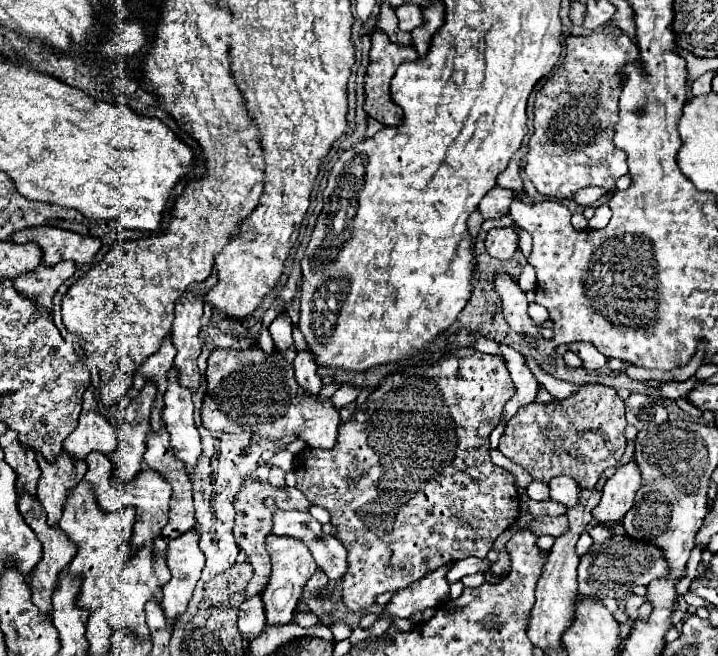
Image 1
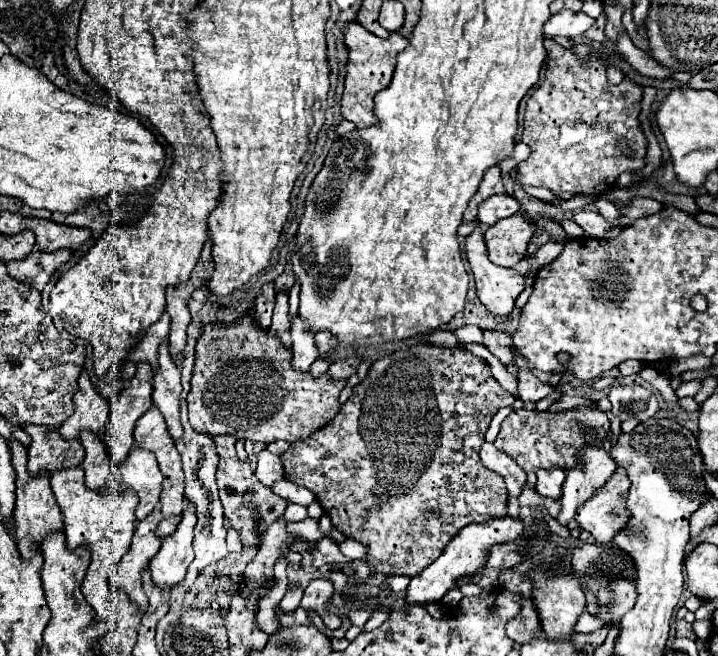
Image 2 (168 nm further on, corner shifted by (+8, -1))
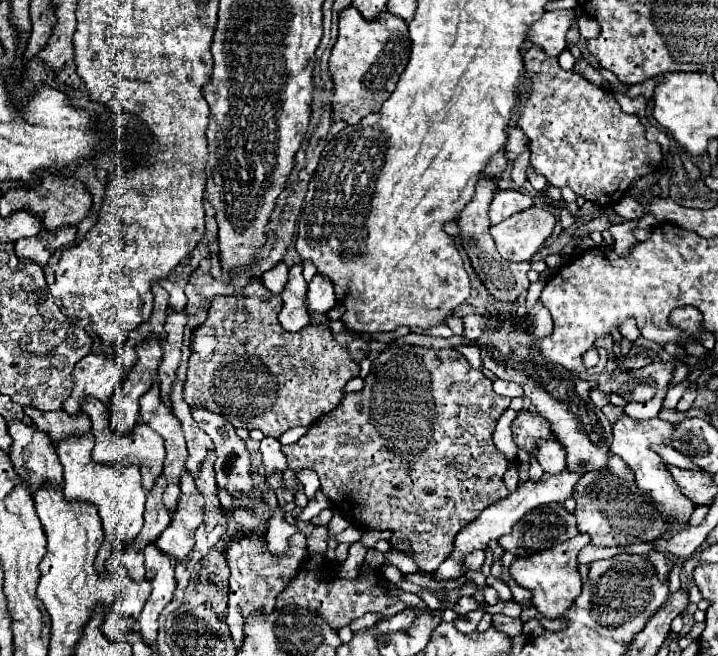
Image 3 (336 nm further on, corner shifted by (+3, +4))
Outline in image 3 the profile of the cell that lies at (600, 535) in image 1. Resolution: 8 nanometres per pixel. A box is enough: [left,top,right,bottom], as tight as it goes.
[509,534,591,618]

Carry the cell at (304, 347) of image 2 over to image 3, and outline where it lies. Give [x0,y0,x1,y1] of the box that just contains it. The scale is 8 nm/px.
[307,274,337,312]

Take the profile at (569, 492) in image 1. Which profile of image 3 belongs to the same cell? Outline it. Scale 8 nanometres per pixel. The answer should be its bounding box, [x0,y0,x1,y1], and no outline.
[535,436,567,474]

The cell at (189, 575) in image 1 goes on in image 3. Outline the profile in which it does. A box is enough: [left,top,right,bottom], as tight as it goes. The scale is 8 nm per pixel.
[155,472,203,560]

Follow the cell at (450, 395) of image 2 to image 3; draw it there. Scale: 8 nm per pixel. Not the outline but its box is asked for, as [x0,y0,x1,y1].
[283,346,511,574]

